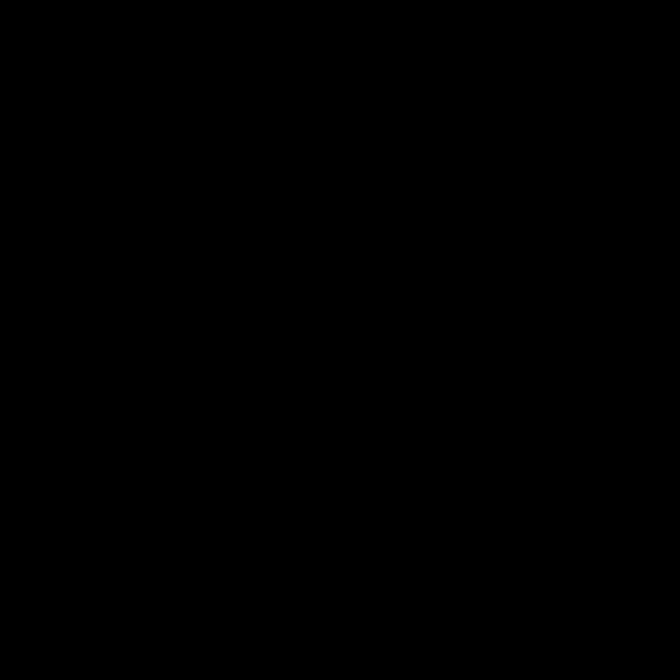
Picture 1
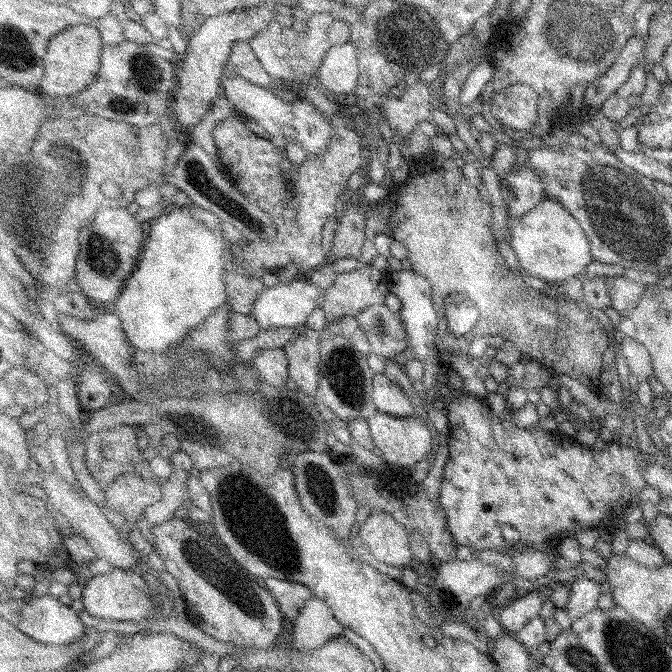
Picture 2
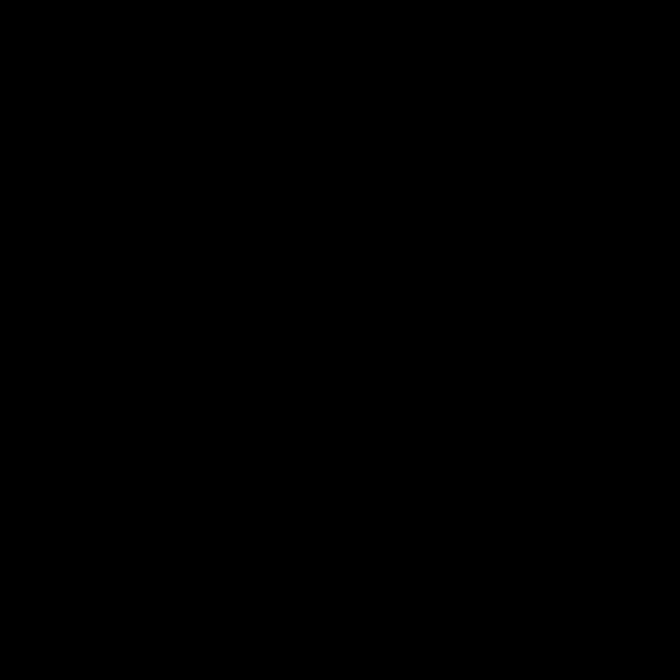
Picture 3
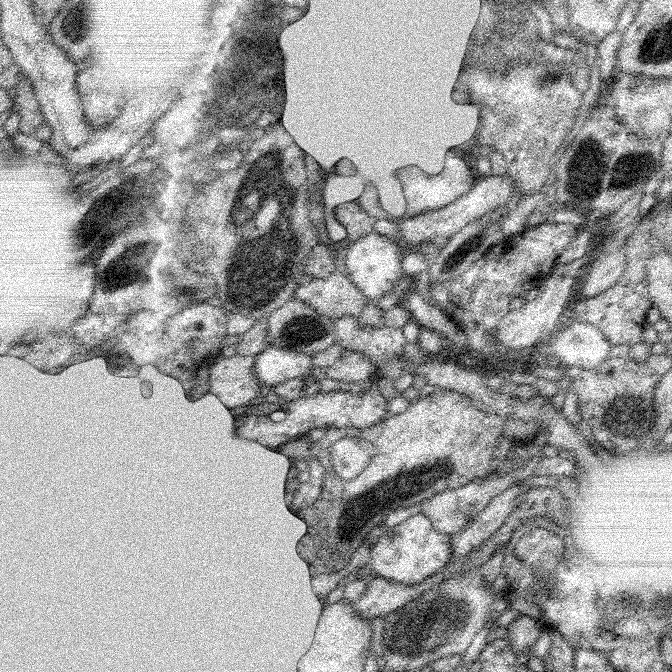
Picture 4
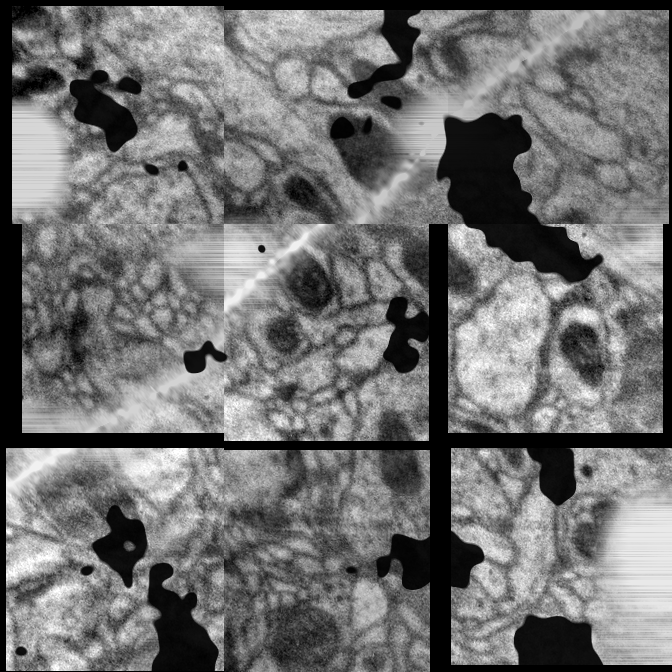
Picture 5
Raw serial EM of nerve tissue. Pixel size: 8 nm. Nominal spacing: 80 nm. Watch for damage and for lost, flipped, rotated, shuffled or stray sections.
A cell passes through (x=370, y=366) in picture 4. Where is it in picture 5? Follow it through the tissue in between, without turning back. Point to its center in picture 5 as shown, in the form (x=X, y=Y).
(x=271, y=332)

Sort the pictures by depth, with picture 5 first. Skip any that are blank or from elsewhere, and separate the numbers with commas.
5, 2, 4

